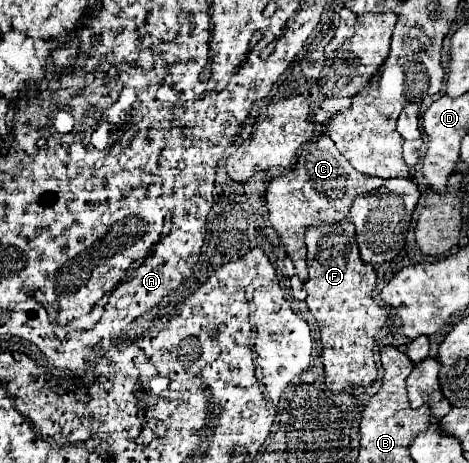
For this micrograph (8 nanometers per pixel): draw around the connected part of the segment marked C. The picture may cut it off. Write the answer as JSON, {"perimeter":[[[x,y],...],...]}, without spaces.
{"perimeter":[[[322,134],[318,140],[310,140],[310,148],[304,148],[296,162],[296,168],[270,181],[266,190],[268,218],[278,236],[282,238],[286,254],[292,258],[300,280],[308,278],[304,230],[310,224],[338,222],[346,218],[354,198],[380,188],[382,182],[382,178],[366,176],[354,170],[352,164],[338,152],[336,144],[326,134]]]}

